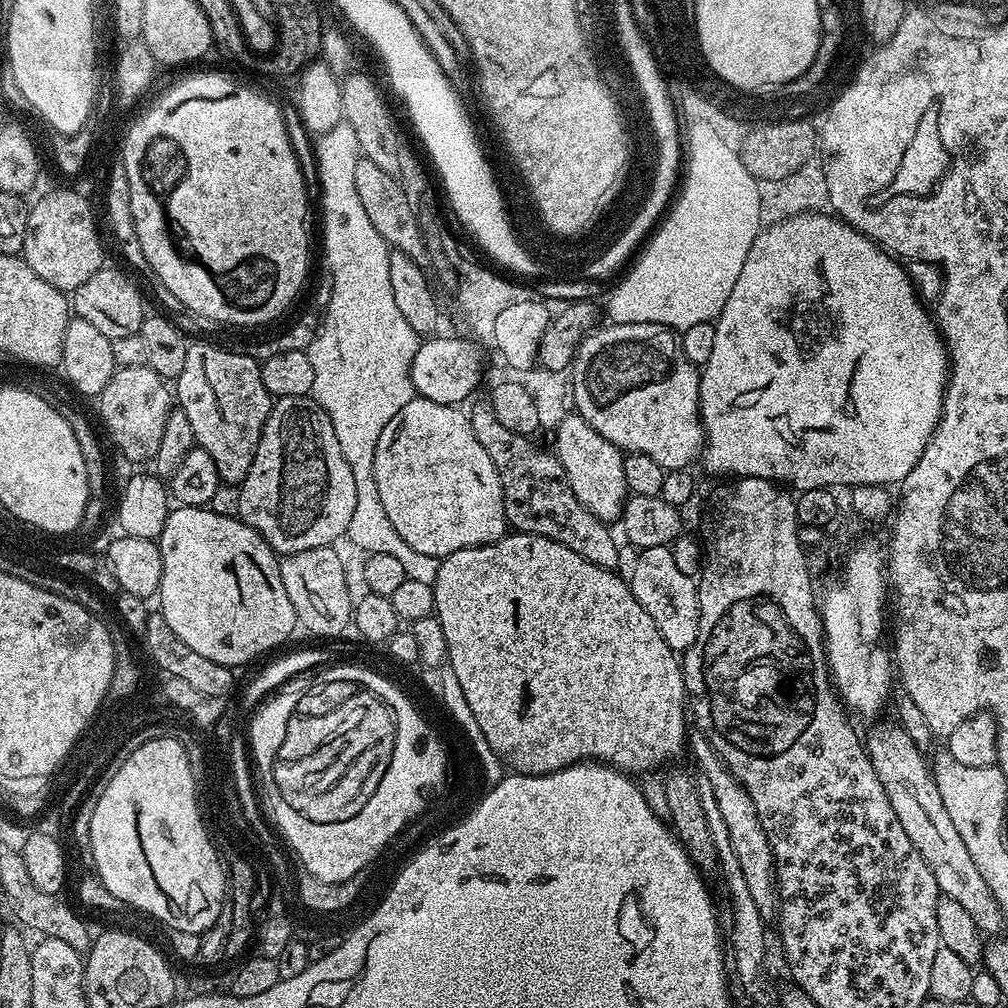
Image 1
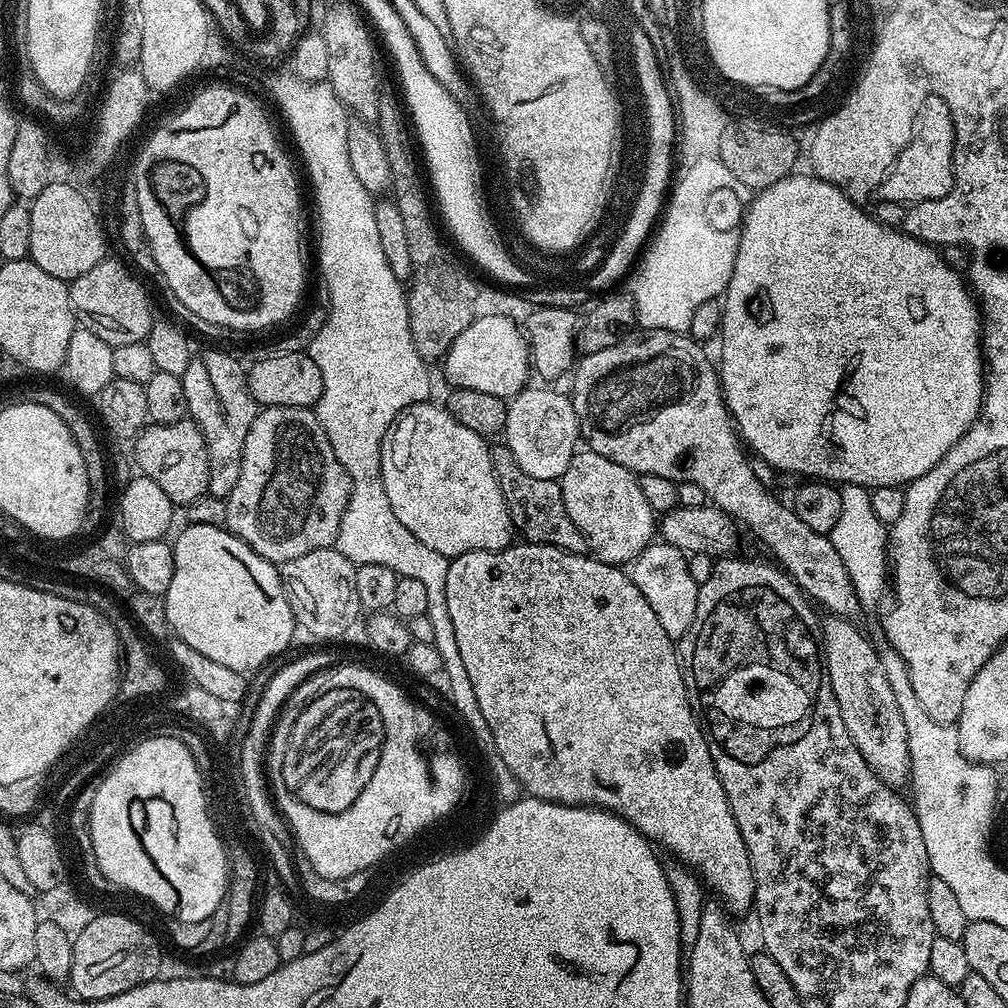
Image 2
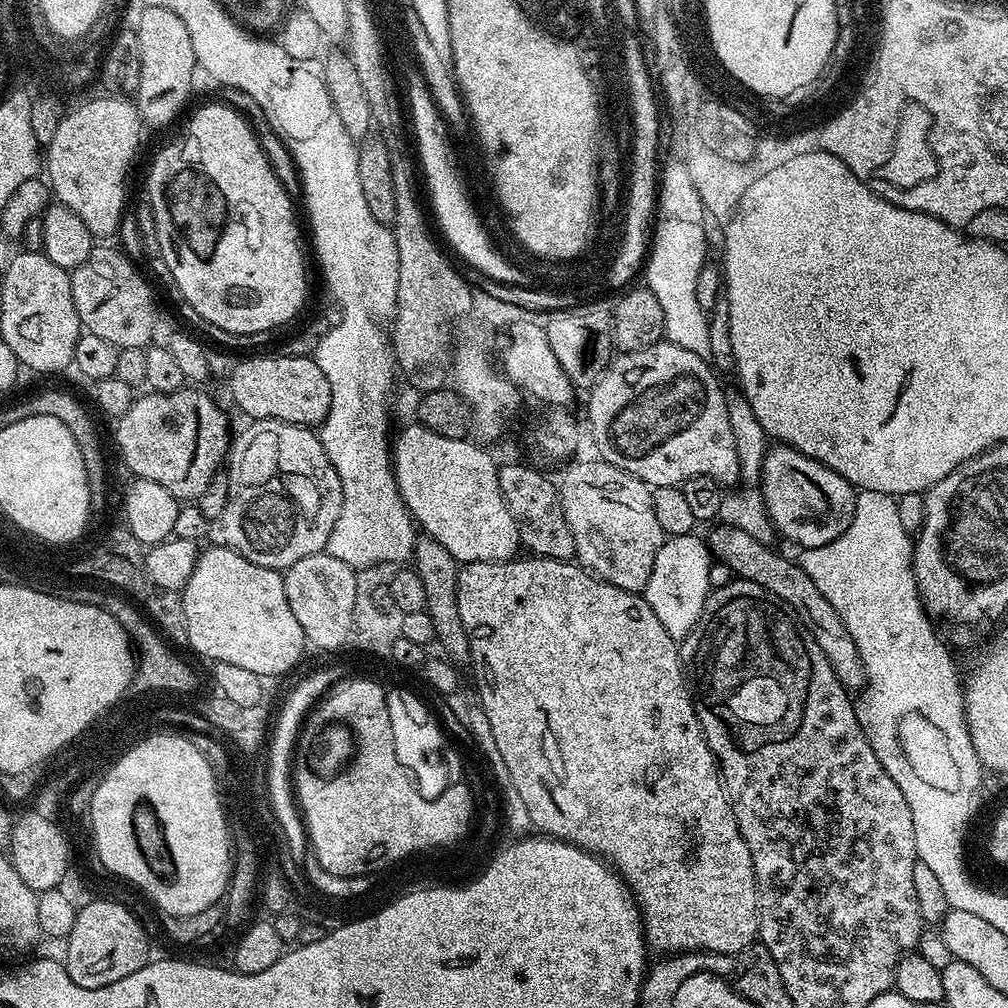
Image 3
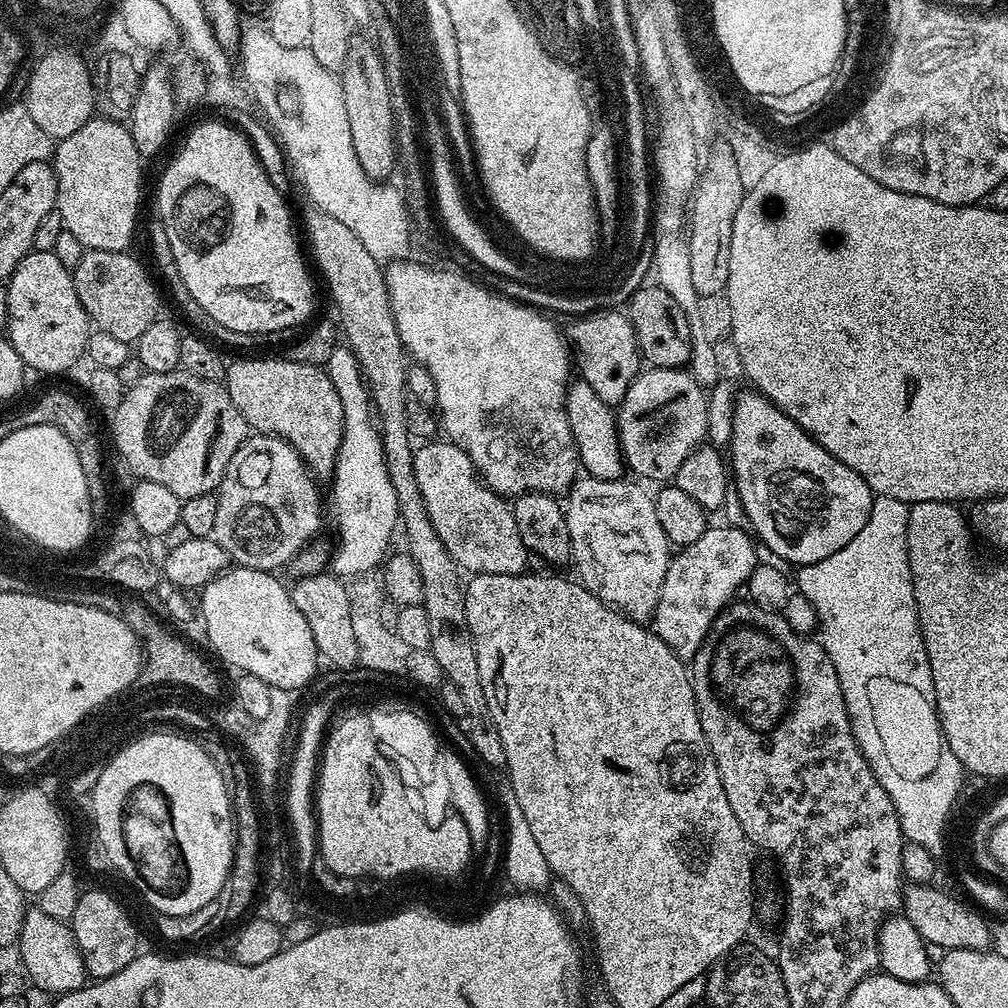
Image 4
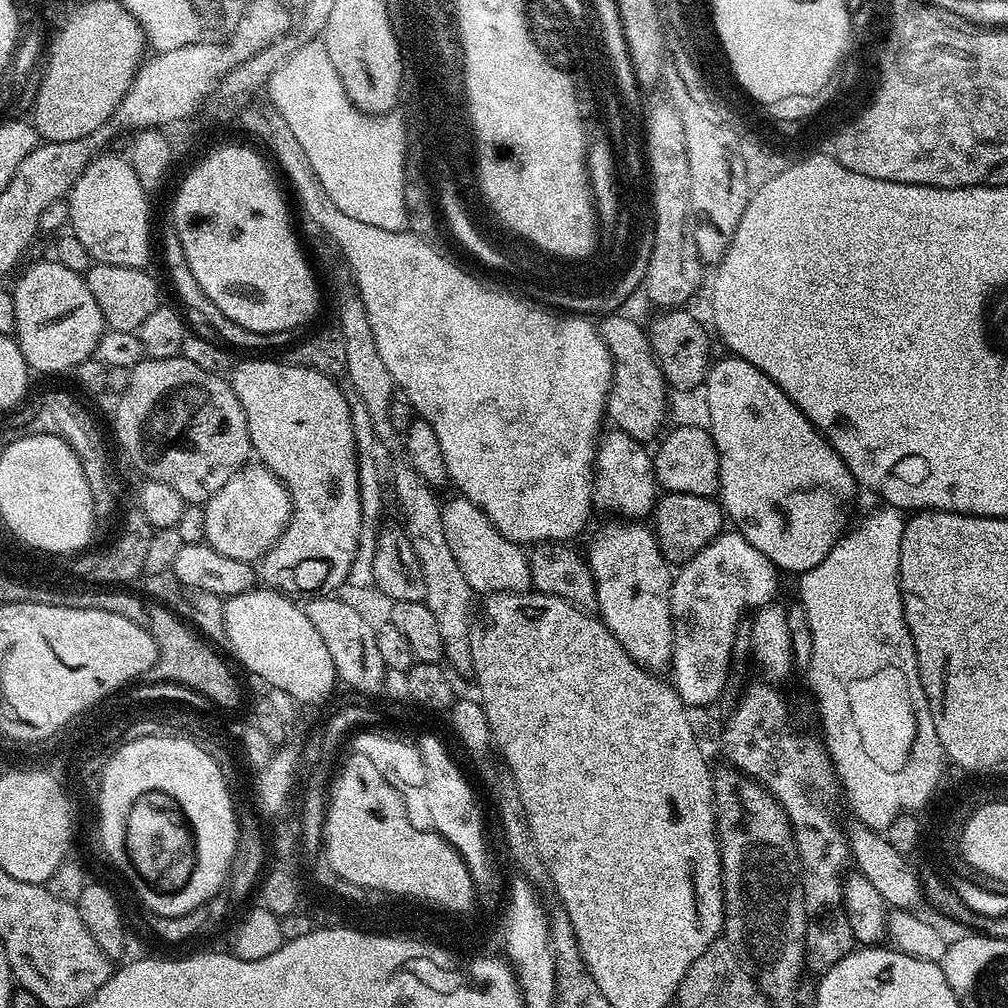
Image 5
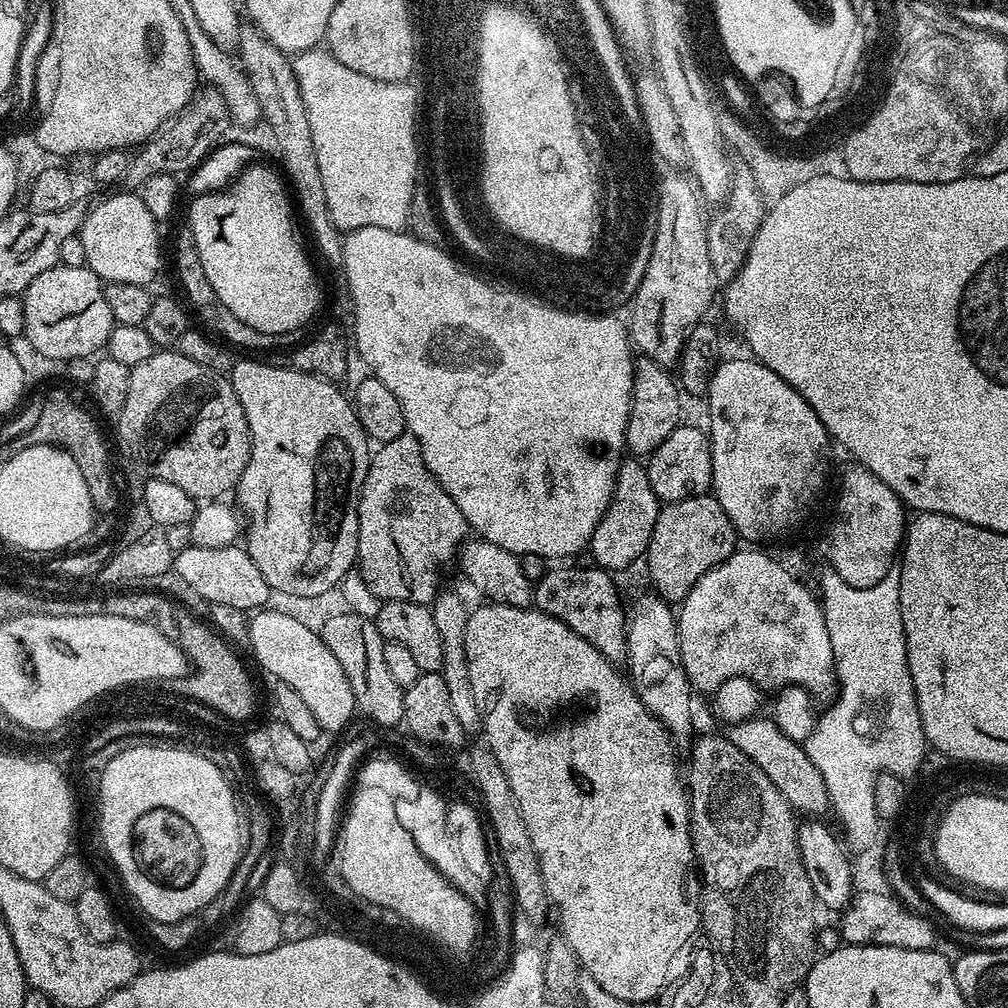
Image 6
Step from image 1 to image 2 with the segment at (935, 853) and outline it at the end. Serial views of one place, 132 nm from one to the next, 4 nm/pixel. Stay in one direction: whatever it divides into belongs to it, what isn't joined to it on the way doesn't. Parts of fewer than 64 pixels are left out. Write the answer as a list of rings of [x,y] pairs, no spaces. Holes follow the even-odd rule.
[[[825,615],[822,620],[822,651],[824,666],[828,669],[830,686],[834,690],[834,698],[838,702],[838,710],[842,714],[842,722],[846,722],[846,730],[858,746],[862,758],[892,788],[900,790],[909,783],[912,775],[912,759],[906,738],[906,722],[902,722],[902,710],[898,706],[898,698],[894,698],[894,690],[890,686],[890,678],[886,678],[886,670],[880,661],[880,652],[864,637],[863,632],[849,617]]]

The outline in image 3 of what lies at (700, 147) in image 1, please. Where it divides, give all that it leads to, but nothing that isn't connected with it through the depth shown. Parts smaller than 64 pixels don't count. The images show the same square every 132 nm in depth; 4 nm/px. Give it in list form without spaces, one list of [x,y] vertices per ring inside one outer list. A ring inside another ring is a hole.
[[[664,224],[664,228],[654,228],[650,236],[650,247],[646,252],[646,267],[642,276],[645,276],[646,287],[652,291],[654,298],[658,298],[658,306],[662,308],[664,319],[664,336],[667,343],[682,346],[682,350],[690,350],[690,354],[708,358],[712,352],[712,332],[708,329],[709,313],[702,310],[696,301],[698,290],[698,274],[706,263],[704,255],[710,252],[709,241],[700,244],[700,232],[692,228],[692,224]]]

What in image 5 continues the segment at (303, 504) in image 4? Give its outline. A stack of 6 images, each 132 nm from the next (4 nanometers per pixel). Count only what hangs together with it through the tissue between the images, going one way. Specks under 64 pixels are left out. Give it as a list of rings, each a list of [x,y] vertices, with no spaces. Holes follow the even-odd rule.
[[[252,475],[234,478],[199,501],[200,516],[203,518],[200,543],[210,546],[210,550],[218,550],[218,554],[255,557],[276,535],[281,524],[281,497],[263,475]]]

